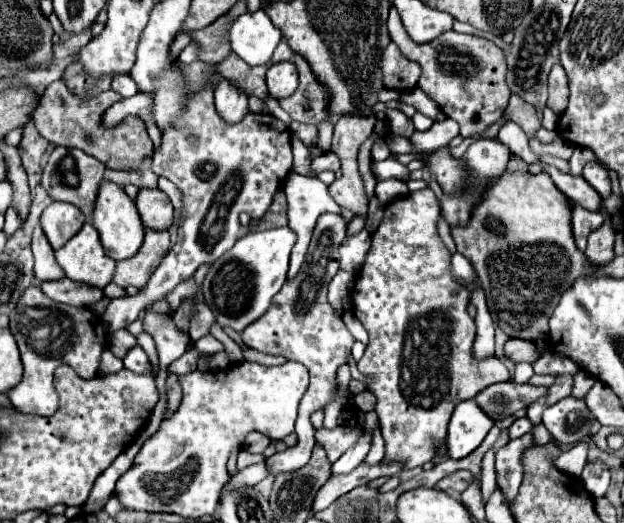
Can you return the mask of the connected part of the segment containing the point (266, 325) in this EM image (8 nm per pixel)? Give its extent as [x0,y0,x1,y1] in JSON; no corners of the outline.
[242,214,354,466]

